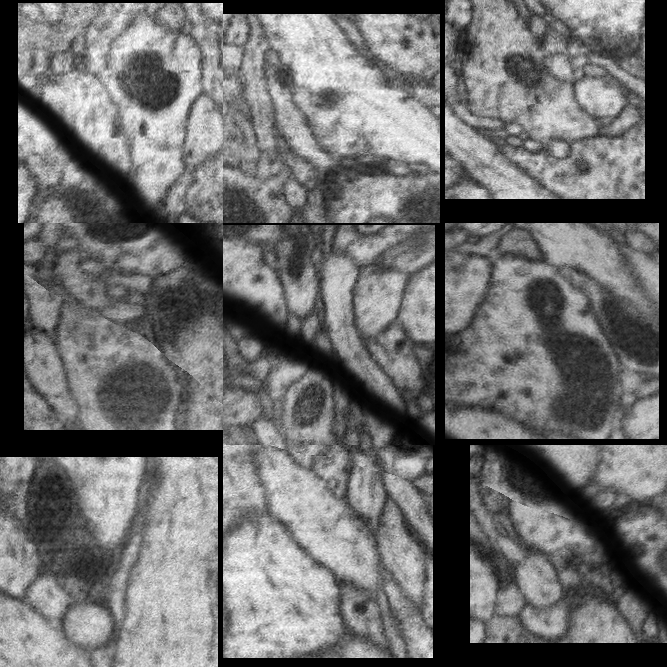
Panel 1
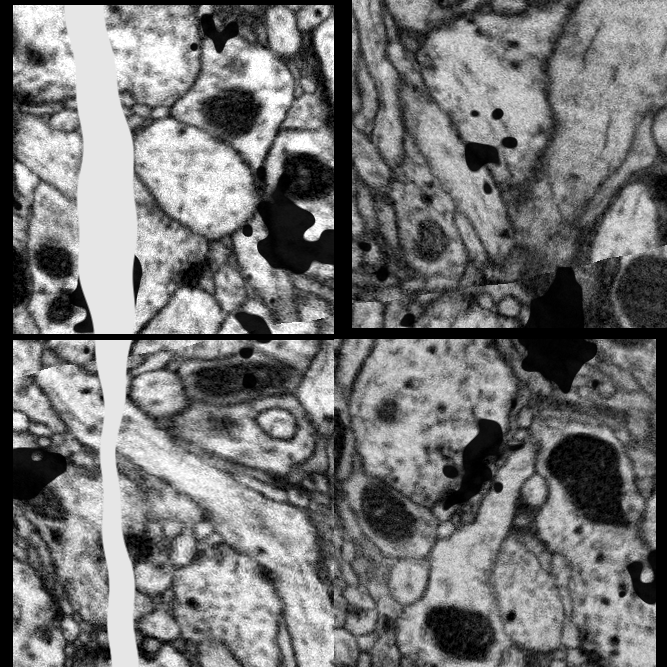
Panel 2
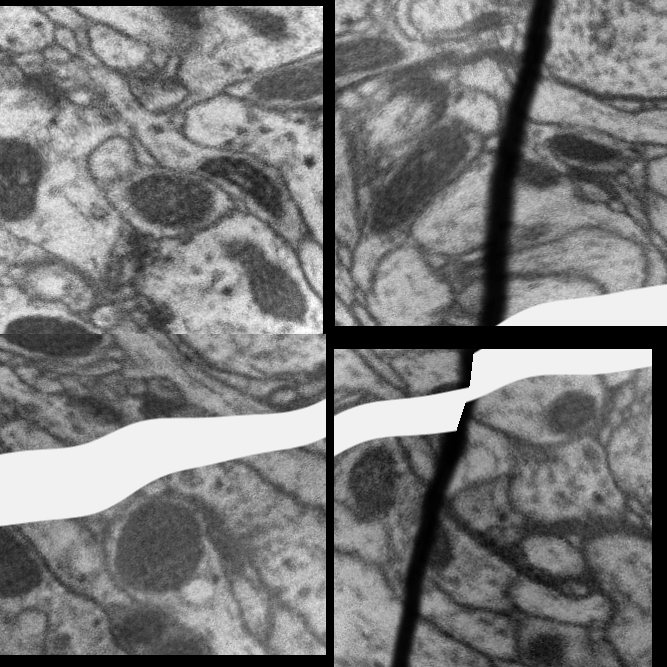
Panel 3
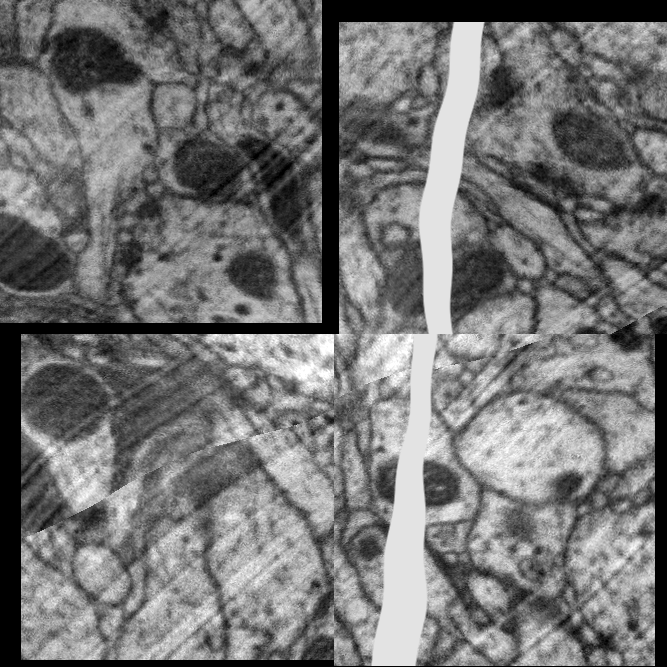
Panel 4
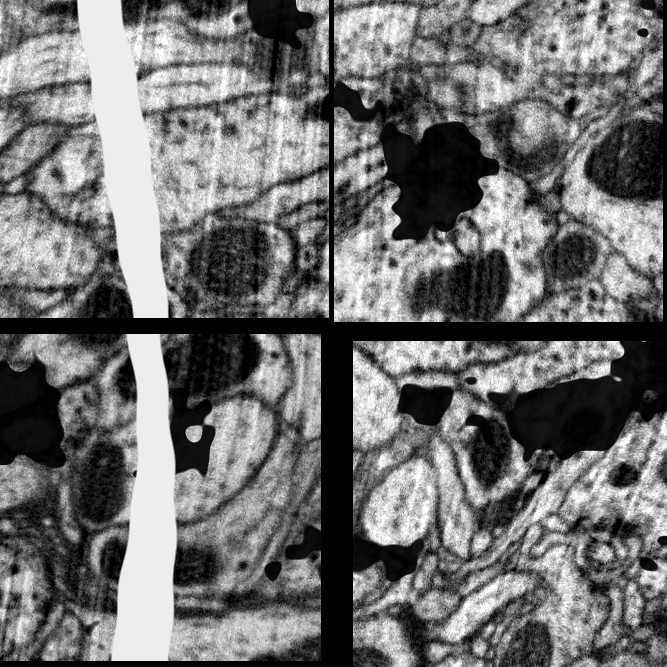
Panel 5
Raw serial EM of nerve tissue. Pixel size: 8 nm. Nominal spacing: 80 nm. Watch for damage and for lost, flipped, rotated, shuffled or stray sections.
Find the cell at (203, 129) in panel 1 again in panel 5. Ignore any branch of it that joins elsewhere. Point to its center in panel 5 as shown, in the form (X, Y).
(618, 281)

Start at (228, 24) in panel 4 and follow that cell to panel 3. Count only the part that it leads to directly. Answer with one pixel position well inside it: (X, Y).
(118, 51)

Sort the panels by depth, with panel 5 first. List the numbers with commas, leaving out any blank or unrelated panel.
5, 3, 4, 2, 1

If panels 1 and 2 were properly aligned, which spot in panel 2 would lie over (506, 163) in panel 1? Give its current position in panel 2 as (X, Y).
(75, 419)

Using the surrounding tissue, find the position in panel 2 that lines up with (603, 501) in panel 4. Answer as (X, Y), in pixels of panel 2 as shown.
(143, 109)

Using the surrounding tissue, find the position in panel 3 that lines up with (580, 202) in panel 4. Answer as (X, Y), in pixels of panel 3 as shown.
(510, 39)

